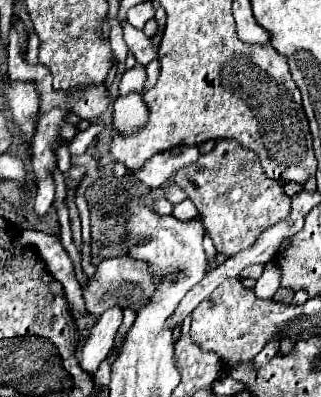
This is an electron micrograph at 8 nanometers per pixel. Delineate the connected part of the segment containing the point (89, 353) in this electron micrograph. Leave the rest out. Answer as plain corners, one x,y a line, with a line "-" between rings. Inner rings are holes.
111,307
93,325
83,345
83,357
81,357
81,369
87,371
89,375
95,375
101,361
109,355
115,343
115,335
121,327
121,319
123,319
121,307

